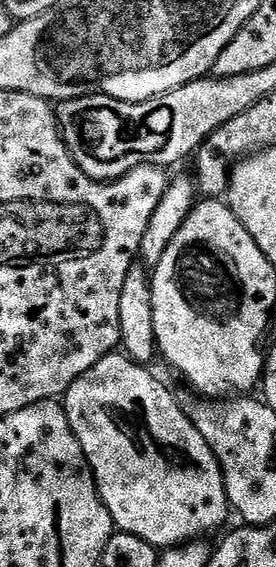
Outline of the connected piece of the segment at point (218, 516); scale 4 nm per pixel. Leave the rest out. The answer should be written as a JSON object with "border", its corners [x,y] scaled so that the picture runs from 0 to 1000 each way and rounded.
{"border":[[[446,621],[395,623],[388,630],[377,630],[355,640],[341,640],[341,647],[326,647],[326,654],[301,658],[246,684],[243,693],[225,702],[225,713],[283,781],[297,781],[297,795],[312,802],[322,824],[333,825],[333,840],[348,843],[348,864],[362,868],[362,878],[384,894],[384,901],[399,901],[409,928],[431,938],[486,944],[529,958],[562,961],[569,970],[591,972],[641,961],[707,956],[714,951],[750,949],[739,947],[750,940],[804,931],[822,922],[826,912],[833,914],[833,892],[819,873],[819,859],[812,857],[804,824],[790,817],[775,795],[761,795],[761,781],[746,781],[746,774],[732,774],[732,760],[717,760],[717,753],[703,753],[703,746],[688,746],[688,739],[667,730],[667,720],[652,714],[641,695],[623,695],[547,658],[551,654],[547,649],[504,644]]]}

